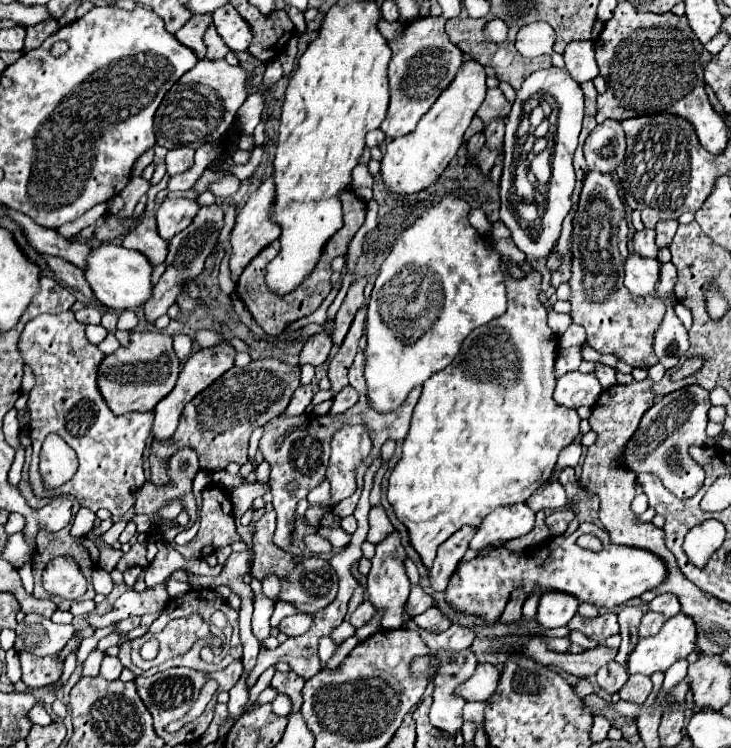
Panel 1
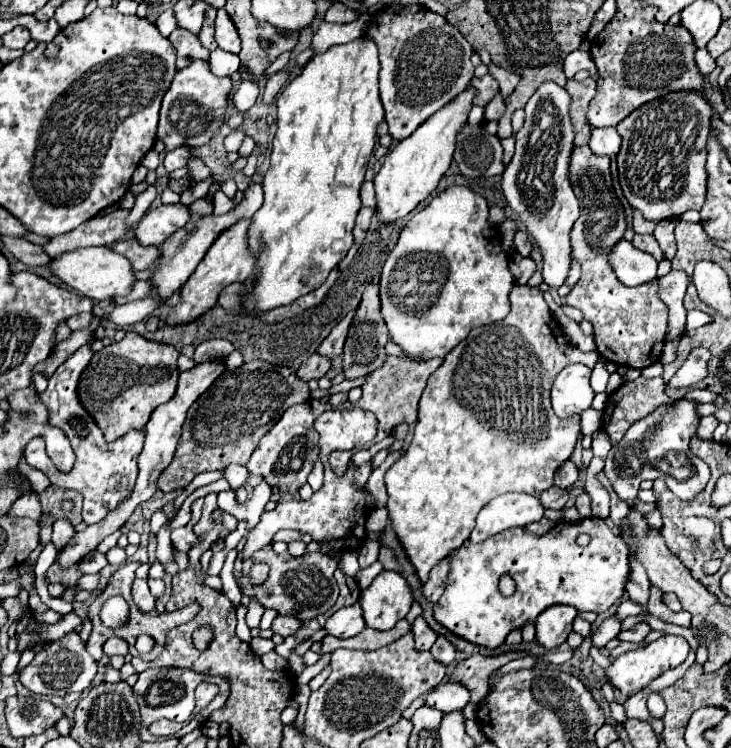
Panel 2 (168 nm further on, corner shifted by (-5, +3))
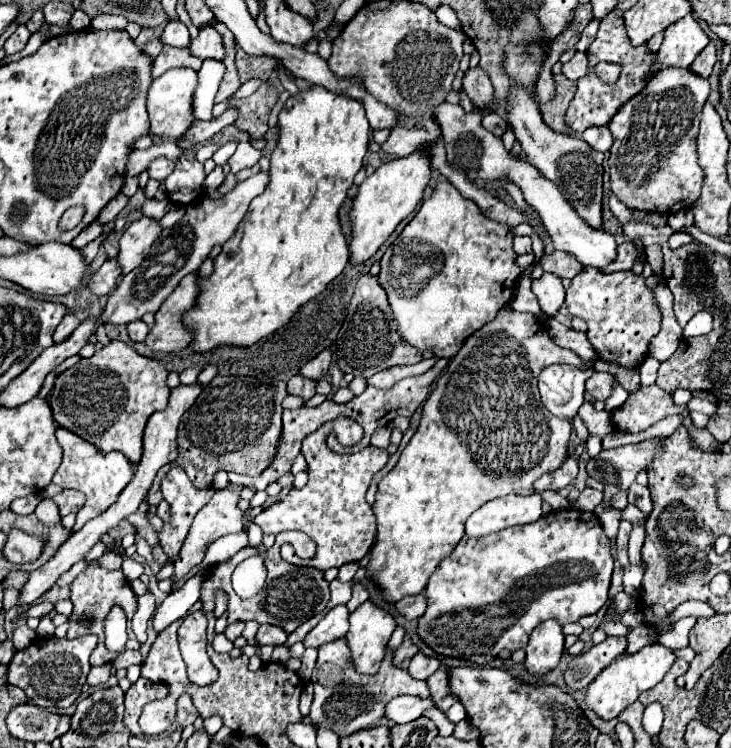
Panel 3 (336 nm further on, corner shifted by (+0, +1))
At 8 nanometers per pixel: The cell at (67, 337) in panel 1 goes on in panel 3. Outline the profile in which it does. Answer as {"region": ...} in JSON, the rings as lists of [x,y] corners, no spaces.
{"region":[[[57,426],[57,440],[63,448],[63,464],[53,476],[53,482],[59,484],[61,488],[73,488],[73,490],[79,490],[81,494],[85,494],[85,504],[77,512],[77,522],[73,526],[73,530],[81,530],[87,520],[99,516],[115,502],[119,492],[129,484],[129,480],[133,476],[133,464],[121,452],[109,452],[103,456],[93,444],[85,442],[81,436],[75,436],[75,432],[71,432],[63,426]]]}

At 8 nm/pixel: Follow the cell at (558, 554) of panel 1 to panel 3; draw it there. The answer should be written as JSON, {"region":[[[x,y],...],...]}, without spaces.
{"region":[[[575,508],[557,510],[557,512],[551,512],[551,514],[539,518],[533,524],[511,526],[507,530],[501,530],[497,534],[489,534],[489,536],[483,536],[483,538],[467,538],[467,536],[463,536],[461,542],[457,544],[457,548],[453,550],[453,554],[447,556],[437,566],[437,570],[431,574],[431,578],[429,578],[429,584],[425,588],[425,594],[427,594],[427,610],[419,618],[419,636],[425,640],[425,644],[429,648],[433,648],[435,652],[439,652],[443,656],[455,656],[455,658],[461,658],[463,656],[463,658],[467,658],[467,660],[471,660],[475,664],[489,664],[503,648],[507,648],[507,650],[513,652],[517,648],[527,646],[527,640],[529,640],[531,630],[537,624],[541,624],[543,620],[557,618],[561,624],[567,624],[567,622],[577,622],[583,616],[597,614],[603,608],[603,604],[607,602],[607,598],[609,598],[607,594],[609,594],[609,582],[611,582],[613,562],[615,560],[611,556],[611,540],[605,536],[599,518],[593,512],[579,512]]]}

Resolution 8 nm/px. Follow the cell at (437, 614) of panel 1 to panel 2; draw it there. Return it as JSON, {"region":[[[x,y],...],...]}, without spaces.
{"region":[[[422,616],[416,618],[416,622],[412,624],[412,634],[414,634],[414,640],[416,640],[416,650],[430,650],[430,646],[436,642],[436,632],[428,628],[428,624],[424,622]]]}

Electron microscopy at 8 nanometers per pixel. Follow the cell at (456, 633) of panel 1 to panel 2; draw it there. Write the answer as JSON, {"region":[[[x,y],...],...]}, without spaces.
{"region":[[[438,636],[438,640],[430,648],[430,654],[432,658],[436,658],[436,662],[444,662],[444,666],[448,666],[450,662],[454,662],[456,650],[444,636]]]}

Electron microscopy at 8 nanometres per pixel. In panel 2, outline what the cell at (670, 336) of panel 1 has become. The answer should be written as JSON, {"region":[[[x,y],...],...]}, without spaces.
{"region":[[[676,338],[676,340],[672,340],[672,342],[666,342],[666,344],[664,344],[662,358],[660,358],[660,362],[662,362],[662,364],[668,364],[668,362],[676,360],[676,346],[678,346],[678,342],[680,342],[680,338]]]}

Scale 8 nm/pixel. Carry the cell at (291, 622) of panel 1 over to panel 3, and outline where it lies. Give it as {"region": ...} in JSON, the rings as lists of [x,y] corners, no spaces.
{"region":[[[263,624],[257,632],[257,644],[263,646],[263,644],[269,644],[269,646],[279,646],[279,644],[285,644],[287,640],[287,632],[279,626],[273,626],[273,624]]]}

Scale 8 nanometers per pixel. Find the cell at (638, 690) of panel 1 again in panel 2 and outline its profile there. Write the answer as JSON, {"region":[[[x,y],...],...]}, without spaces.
{"region":[[[656,692],[650,694],[650,698],[648,698],[648,712],[650,712],[652,718],[662,718],[666,714],[666,704],[664,704],[660,694],[656,694]]]}

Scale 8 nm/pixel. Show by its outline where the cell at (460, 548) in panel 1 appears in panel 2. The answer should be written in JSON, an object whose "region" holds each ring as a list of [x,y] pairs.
{"region":[[[444,558],[444,560],[430,572],[428,582],[422,586],[422,596],[424,596],[428,602],[438,602],[438,598],[442,596],[448,570],[450,570],[450,558]]]}

